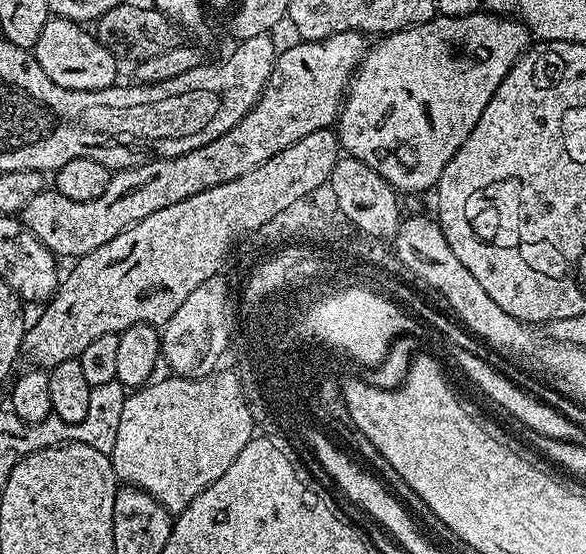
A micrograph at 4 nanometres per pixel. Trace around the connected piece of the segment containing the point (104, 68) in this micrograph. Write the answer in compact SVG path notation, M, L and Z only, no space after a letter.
M58 16L48 17L47 23L41 28L41 34L37 36L37 44L33 47L33 53L37 64L41 64L41 72L53 80L61 88L70 90L104 90L116 85L120 63L110 50L105 49L90 29L84 28L80 23L71 22L68 18Z

